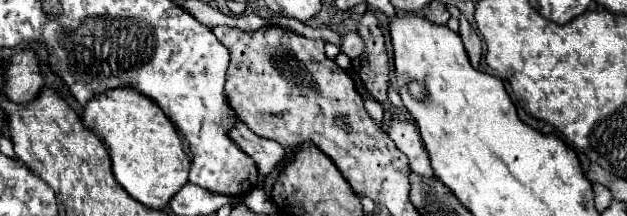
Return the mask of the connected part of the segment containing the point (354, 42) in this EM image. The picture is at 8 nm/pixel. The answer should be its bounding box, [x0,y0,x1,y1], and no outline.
[341,32,363,60]

